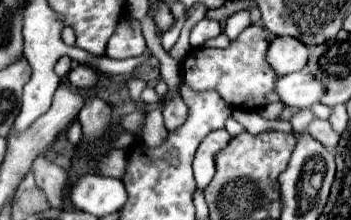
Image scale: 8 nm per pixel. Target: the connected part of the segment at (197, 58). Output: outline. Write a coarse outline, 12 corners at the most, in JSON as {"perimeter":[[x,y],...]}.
{"perimeter":[[265,29],[227,49],[191,49],[183,83],[233,109],[279,101]]}

